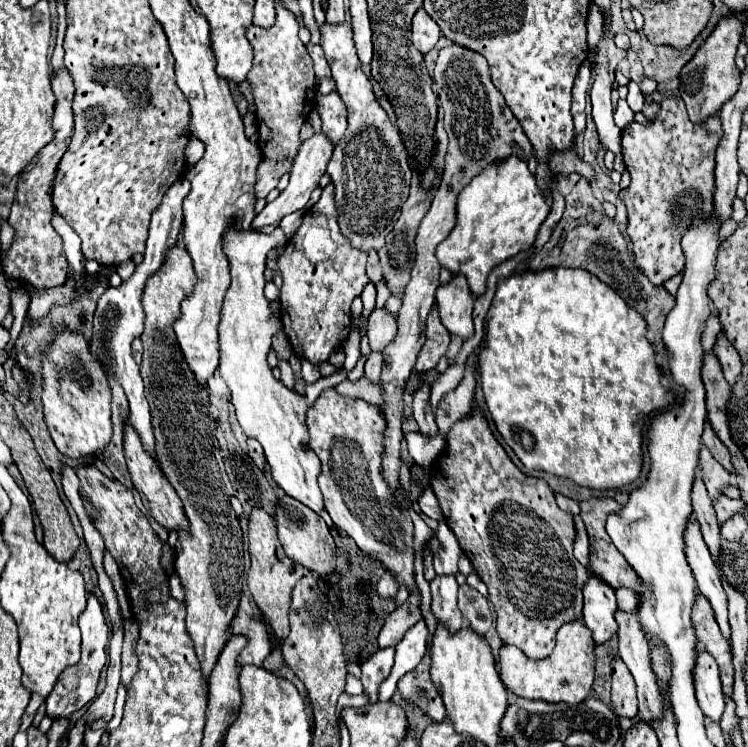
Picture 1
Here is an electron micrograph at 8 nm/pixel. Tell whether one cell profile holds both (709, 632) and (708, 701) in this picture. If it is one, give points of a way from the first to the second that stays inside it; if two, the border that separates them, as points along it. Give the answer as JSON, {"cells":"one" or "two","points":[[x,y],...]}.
{"cells":"two","points":[[700,646],[702,646],[702,648],[705,649],[707,653],[710,653],[715,658],[715,661],[717,661],[720,671],[722,690],[726,696]]}

